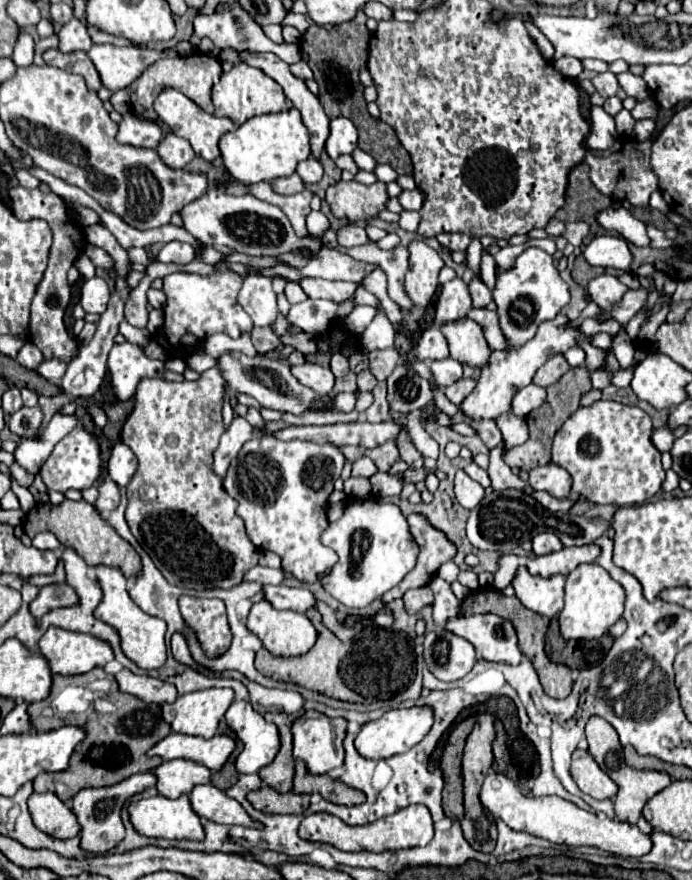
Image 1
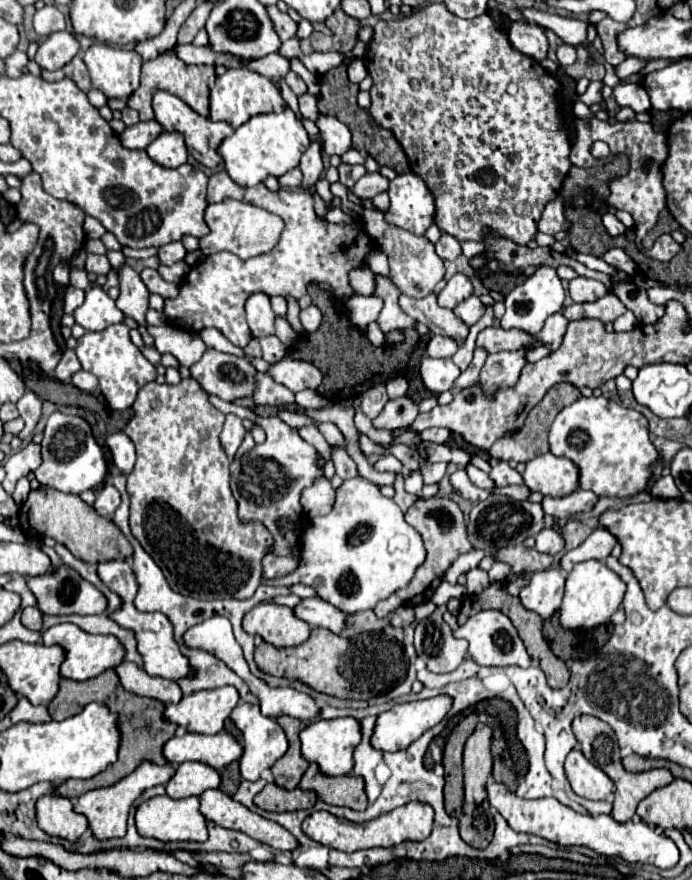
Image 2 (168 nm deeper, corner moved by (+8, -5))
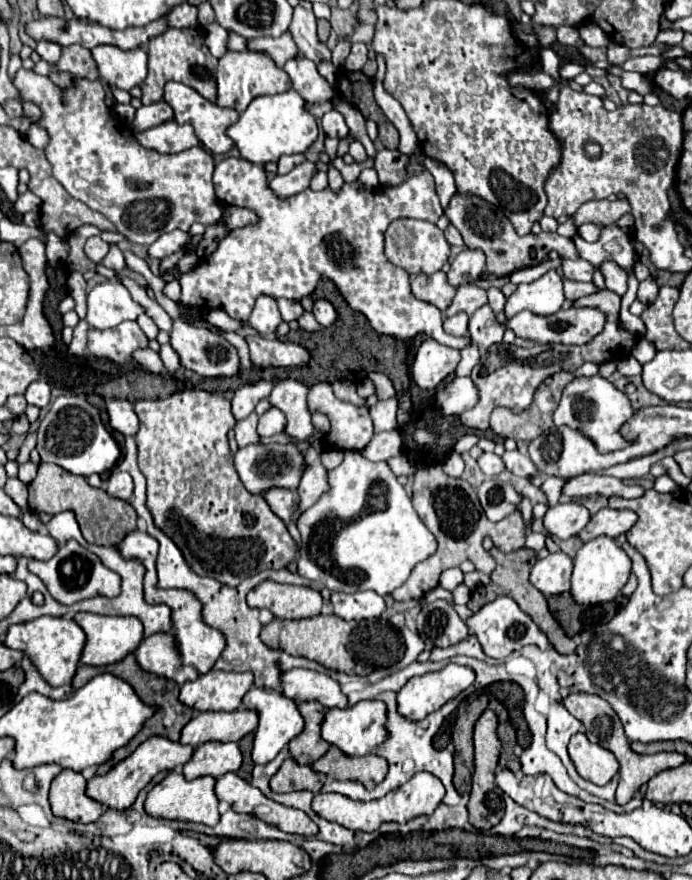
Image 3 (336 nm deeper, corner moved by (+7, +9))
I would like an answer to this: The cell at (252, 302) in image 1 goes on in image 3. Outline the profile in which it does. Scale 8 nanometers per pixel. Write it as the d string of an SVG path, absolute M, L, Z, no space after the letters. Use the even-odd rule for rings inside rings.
M260 296L256 300L256 306L254 306L252 314L246 320L246 326L254 328L262 336L268 336L268 334L276 332L280 322L282 322L282 316L278 312L276 300L270 298L270 296Z

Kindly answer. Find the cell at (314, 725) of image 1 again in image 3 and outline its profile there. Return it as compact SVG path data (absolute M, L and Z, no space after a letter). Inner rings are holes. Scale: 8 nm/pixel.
M382 700L358 702L350 708L330 708L326 712L326 720L322 724L322 738L326 742L330 742L332 746L338 746L348 756L364 756L370 752L376 753L378 746L388 738L386 714L388 714L388 708Z

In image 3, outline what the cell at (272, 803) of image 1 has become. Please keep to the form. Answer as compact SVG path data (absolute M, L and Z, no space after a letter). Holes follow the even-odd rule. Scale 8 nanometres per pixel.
M286 758L282 768L270 780L270 788L274 792L294 792L294 790L318 792L322 784L324 784L324 774L314 772L312 766L302 766L292 758Z

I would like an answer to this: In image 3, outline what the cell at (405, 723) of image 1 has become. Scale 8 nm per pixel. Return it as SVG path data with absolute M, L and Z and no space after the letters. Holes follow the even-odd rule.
M452 662L438 672L416 676L398 692L398 712L410 720L422 720L464 692L474 680L476 672L472 668Z

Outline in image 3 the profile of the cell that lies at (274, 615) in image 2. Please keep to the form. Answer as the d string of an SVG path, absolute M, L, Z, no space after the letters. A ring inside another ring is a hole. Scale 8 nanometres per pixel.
M266 580L248 592L248 604L252 608L268 608L276 618L298 620L320 614L324 600L314 588Z

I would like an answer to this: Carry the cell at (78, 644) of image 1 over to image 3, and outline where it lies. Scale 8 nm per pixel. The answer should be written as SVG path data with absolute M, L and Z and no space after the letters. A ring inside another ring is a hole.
M78 612L74 616L82 630L86 632L86 648L82 652L82 664L90 666L106 666L120 662L126 658L130 652L134 652L140 642L144 640L144 626L136 616L100 616L100 614L88 614L88 612Z

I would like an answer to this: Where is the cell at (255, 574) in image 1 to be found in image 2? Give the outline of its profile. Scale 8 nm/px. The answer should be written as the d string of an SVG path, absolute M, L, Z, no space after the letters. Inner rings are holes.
M357 476L337 488L337 500L327 516L309 520L305 528L305 562L283 578L265 578L267 586L307 584L319 598L341 612L373 608L395 590L409 584L425 560L421 536L405 522L399 506L379 492L379 486Z

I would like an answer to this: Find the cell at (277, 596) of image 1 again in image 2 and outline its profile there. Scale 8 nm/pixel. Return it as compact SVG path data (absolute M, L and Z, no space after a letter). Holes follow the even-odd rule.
M305 598L293 608L293 612L297 618L305 620L309 626L313 628L321 626L335 634L339 634L347 626L347 614L343 614L341 610L337 610L335 606L331 606L321 598Z

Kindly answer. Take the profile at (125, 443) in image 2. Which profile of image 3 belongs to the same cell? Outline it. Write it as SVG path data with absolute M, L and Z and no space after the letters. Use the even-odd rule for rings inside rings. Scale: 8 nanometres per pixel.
M118 398L112 400L108 404L108 414L110 414L112 428L122 432L124 436L138 432L138 416L136 416L134 404L130 400L118 400Z

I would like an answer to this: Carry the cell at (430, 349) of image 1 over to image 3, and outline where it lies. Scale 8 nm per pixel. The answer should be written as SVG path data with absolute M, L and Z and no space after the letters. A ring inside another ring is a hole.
M460 312L460 314L452 316L452 318L446 318L444 328L452 336L466 336L468 334L468 314Z

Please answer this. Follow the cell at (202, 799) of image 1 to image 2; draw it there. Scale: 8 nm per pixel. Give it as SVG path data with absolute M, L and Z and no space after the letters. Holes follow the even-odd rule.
M205 790L199 802L201 814L221 828L239 830L275 850L293 850L297 846L297 840L283 826L247 810L221 790Z

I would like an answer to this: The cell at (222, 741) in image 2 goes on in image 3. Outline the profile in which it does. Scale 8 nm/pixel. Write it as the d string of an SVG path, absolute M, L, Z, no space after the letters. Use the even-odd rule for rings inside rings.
M238 708L234 712L200 712L182 730L182 744L200 746L204 742L238 742L242 736L254 732L258 726L258 712Z

